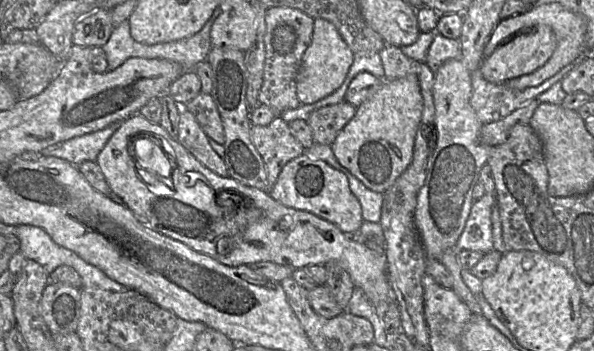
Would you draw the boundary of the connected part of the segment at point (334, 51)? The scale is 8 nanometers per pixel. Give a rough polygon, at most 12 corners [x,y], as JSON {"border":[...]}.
{"border":[[314,19],[297,96],[312,104],[343,84],[354,53],[336,27]]}

